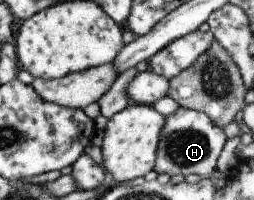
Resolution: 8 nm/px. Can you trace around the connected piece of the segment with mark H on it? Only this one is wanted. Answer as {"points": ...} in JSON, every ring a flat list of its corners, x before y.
{"points":[[178,107,173,114,165,116,163,130,159,134,157,142,155,164,153,171,159,175,187,176,195,174,201,178,207,178,216,169,216,162,227,138,219,126,203,112]]}

